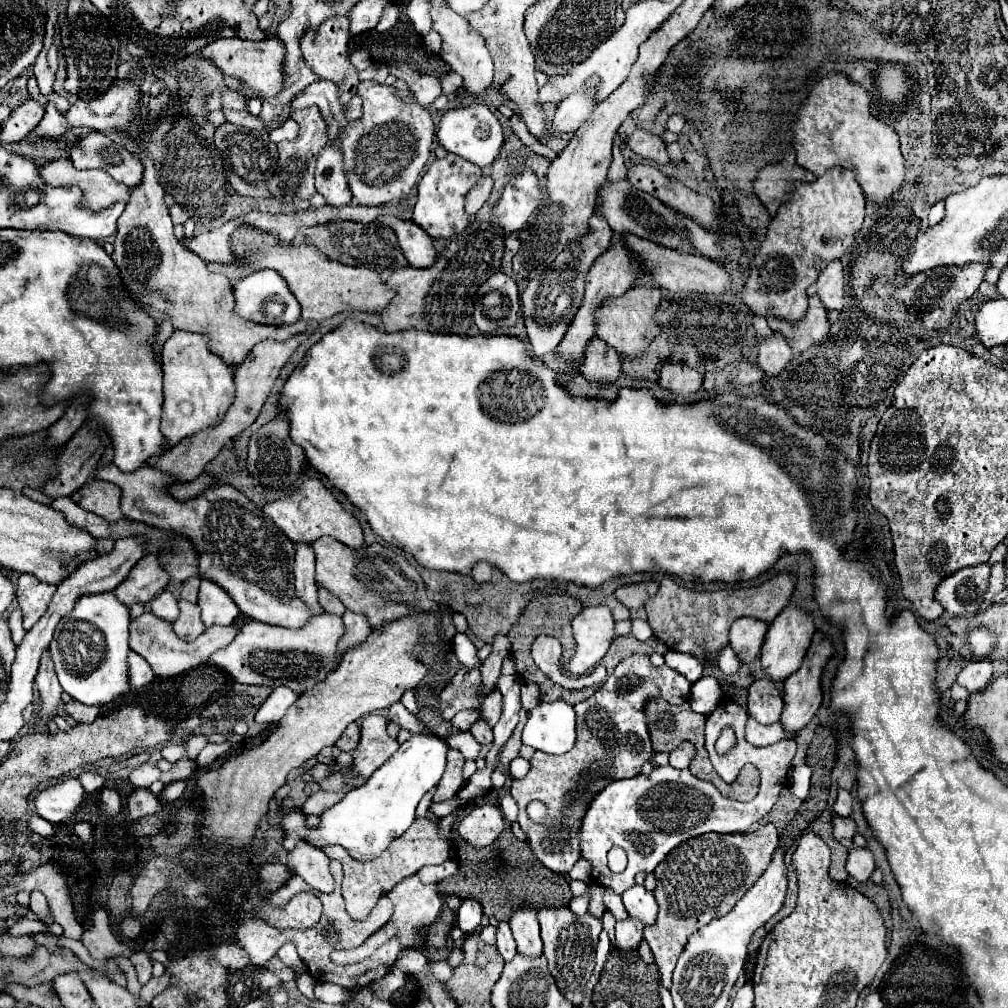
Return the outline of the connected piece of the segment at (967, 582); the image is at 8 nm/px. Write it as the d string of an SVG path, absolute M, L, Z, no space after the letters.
M987 563L959 569L939 583L935 599L951 615L973 615L977 613L983 597L989 589L991 567Z

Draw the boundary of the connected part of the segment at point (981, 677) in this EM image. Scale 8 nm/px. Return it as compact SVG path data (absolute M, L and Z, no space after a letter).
M979 659L979 661L969 661L961 673L957 675L957 683L963 685L969 693L973 691L983 691L987 683L991 681L993 675L993 665L989 659Z

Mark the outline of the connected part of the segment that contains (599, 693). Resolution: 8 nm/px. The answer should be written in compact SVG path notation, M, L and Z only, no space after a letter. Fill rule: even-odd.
M633 655L623 659L615 671L605 679L603 687L597 689L589 699L581 701L575 705L575 713L577 713L577 741L575 747L569 753L563 755L547 755L547 753L535 753L531 763L529 773L523 777L523 781L513 781L511 787L511 795L517 801L519 807L519 825L523 829L523 833L529 839L529 847L535 853L535 857L551 871L555 873L567 873L577 861L579 861L579 839L577 839L577 829L579 829L579 817L583 817L583 807L589 803L591 795L595 795L595 791L601 791L611 779L631 779L635 775L641 773L643 763L653 759L653 743L649 737L649 727L647 727L647 715L645 715L645 705L649 699L653 697L661 697L667 703L679 705L683 701L689 699L689 689L691 683L687 679L683 679L683 675L679 675L677 671L665 667L653 667L647 655ZM531 801L543 801L549 807L549 821L547 827L543 825L535 825L531 823L531 819L525 813L525 807Z

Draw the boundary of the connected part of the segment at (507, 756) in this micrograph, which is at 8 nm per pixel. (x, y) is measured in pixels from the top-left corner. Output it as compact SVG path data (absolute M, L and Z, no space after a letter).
M521 709L521 711L519 711L519 723L517 723L513 735L509 737L509 741L505 743L505 747L503 747L501 753L499 753L501 769L507 769L509 763L519 755L519 747L521 747L521 731L523 731L523 727L525 727L525 721L527 721L527 713Z

